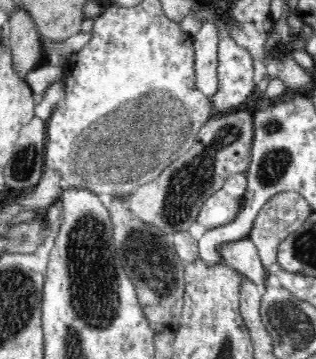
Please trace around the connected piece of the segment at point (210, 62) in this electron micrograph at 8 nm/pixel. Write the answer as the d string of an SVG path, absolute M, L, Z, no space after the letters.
M207 21L193 37L195 66L195 85L203 96L217 93L217 66L218 59L218 31L214 29L214 22Z

